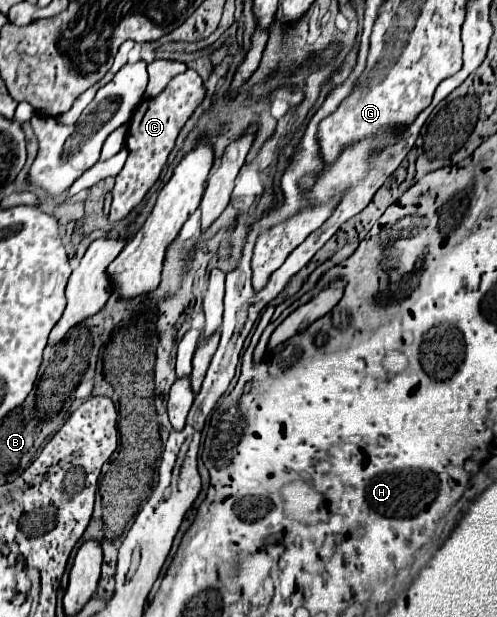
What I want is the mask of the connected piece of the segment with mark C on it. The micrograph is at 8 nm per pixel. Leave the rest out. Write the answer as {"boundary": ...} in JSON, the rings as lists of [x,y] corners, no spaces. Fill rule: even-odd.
{"boundary":[[[187,70],[175,76],[159,96],[143,100],[137,106],[129,122],[127,140],[125,140],[125,148],[129,150],[129,156],[121,172],[115,176],[115,185],[111,192],[113,204],[111,204],[111,212],[108,216],[111,222],[125,218],[143,200],[143,196],[147,194],[147,190],[153,186],[159,172],[163,170],[179,130],[183,128],[187,118],[193,114],[193,110],[201,104],[203,96],[205,96],[203,80],[195,70]]]}

